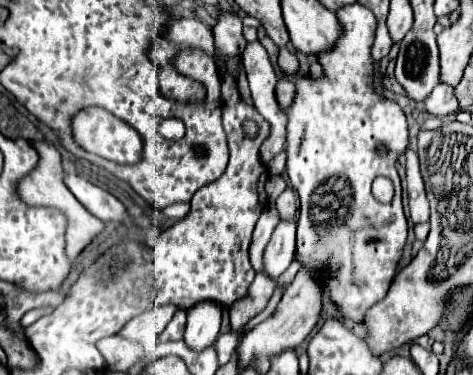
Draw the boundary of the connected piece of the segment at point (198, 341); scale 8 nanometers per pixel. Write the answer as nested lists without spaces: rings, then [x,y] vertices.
[[[203,302],[187,312],[187,330],[183,340],[191,350],[201,352],[217,340],[219,328],[221,328],[221,310],[217,310],[213,302]]]

